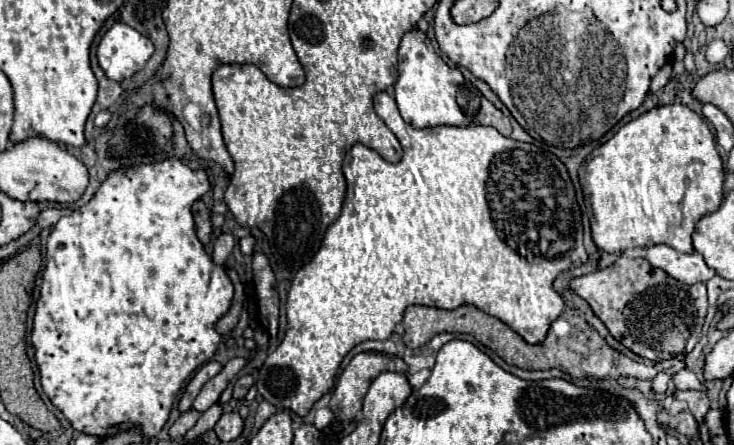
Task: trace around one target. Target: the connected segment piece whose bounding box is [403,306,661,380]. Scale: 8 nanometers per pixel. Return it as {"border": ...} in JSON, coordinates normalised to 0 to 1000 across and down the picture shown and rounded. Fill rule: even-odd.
{"border":[[[557,688],[549,715],[552,751],[549,764],[557,782],[571,782],[579,769],[584,769],[593,751],[601,746],[614,746],[614,751],[642,751],[650,769],[658,778],[669,782],[677,791],[691,818],[715,827],[715,831],[748,831],[748,827],[762,827],[772,836],[781,849],[846,849],[846,845],[860,845],[860,849],[892,849],[892,840],[901,831],[898,818],[884,818],[879,827],[879,813],[865,813],[860,804],[851,804],[841,787],[835,787],[819,755],[816,746],[797,719],[794,701],[772,701],[772,728],[775,728],[775,751],[759,755],[753,742],[748,742],[745,764],[737,773],[718,773],[704,746],[699,746],[691,728],[685,728],[680,715],[672,715],[647,688],[625,688],[620,697],[601,697],[601,692],[584,692],[584,688]]]}

